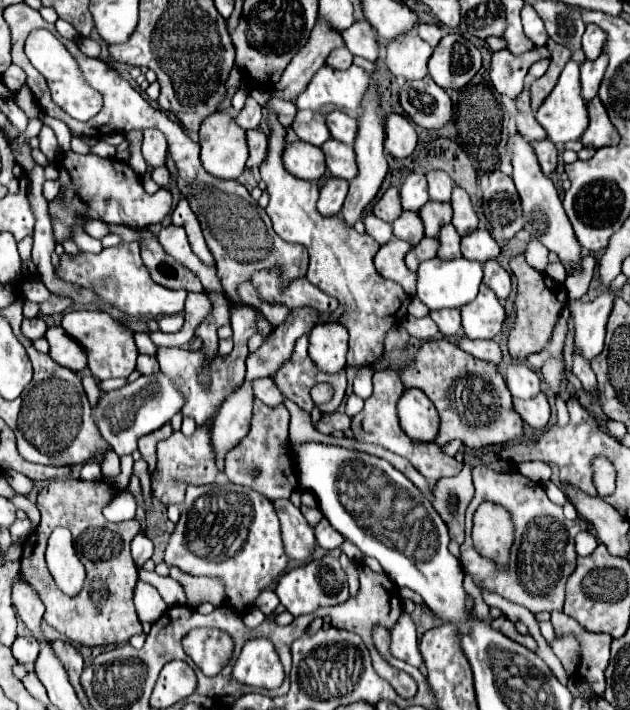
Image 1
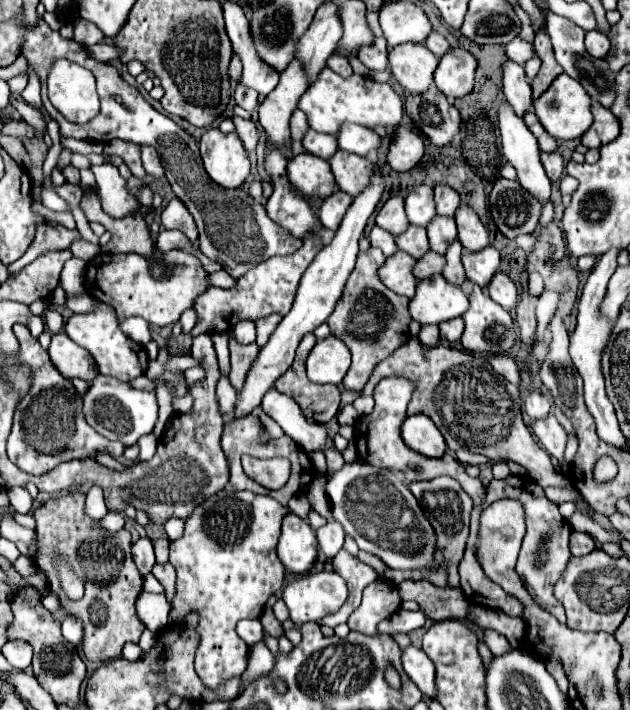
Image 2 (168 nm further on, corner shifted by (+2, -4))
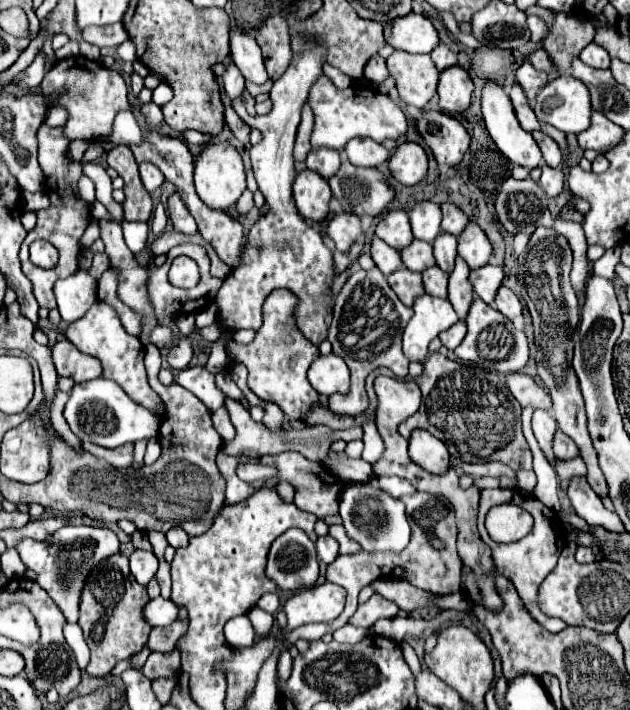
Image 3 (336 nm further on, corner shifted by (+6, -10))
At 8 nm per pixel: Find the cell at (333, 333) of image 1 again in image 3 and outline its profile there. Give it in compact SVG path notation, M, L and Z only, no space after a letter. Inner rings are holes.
M330 352L330 354L326 354L326 356L320 354L320 356L312 362L312 366L310 366L310 370L308 370L308 382L310 382L312 388L314 388L318 394L322 394L322 396L332 396L334 392L346 394L348 388L350 388L350 372L348 372L346 362L344 362L340 356L336 356L334 352Z

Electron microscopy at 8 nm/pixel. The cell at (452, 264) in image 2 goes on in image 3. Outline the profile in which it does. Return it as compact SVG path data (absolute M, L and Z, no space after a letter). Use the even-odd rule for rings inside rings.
M456 256L454 270L450 272L450 278L448 278L448 300L452 302L460 318L466 318L474 296L474 290L468 284L468 272L470 272L468 264L460 256Z

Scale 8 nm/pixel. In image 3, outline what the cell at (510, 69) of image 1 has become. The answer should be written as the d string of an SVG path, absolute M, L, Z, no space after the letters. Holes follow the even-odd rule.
M514 82L512 90L510 90L510 100L512 100L512 106L514 106L514 112L516 112L516 118L520 122L520 126L526 130L526 132L534 132L534 130L540 130L540 124L528 104L528 98L524 94L524 90L520 90L520 84Z

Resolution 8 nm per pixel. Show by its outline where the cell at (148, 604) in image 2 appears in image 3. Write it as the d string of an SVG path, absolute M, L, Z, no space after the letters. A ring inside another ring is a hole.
M162 596L150 600L146 606L144 606L144 620L150 624L150 626L168 626L176 620L178 616L178 608L172 600L166 600Z

